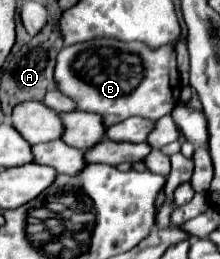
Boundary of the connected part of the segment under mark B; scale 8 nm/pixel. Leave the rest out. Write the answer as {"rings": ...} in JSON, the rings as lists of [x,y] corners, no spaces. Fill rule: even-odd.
{"rings":[[[94,38],[62,48],[54,78],[60,92],[78,102],[78,110],[100,114],[106,126],[114,126],[130,116],[158,120],[174,110],[182,88],[174,44],[152,50],[144,42],[120,42],[112,38]]]}

